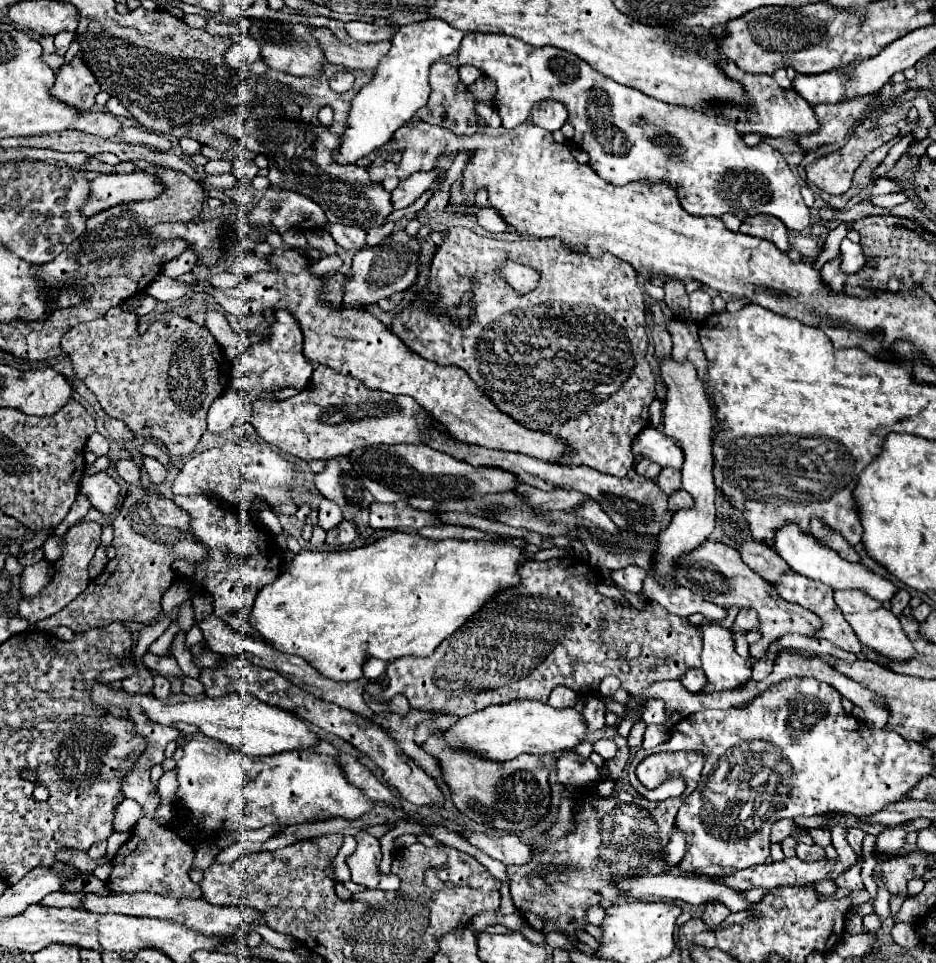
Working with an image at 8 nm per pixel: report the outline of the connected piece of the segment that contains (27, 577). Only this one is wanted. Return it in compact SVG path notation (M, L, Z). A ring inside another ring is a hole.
M41 559L39 563L31 565L31 567L25 567L23 569L23 575L21 575L21 597L33 597L37 595L51 579L53 579L55 571L53 571L53 565L47 563L45 559Z

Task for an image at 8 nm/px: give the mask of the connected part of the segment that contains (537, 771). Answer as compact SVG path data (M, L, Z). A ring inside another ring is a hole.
M435 733L423 745L429 755L441 763L441 779L451 791L451 801L467 819L487 827L491 835L521 833L531 829L549 813L551 787L549 769L537 755L519 755L505 763L493 763L469 755L469 751L455 751L445 745L443 733Z

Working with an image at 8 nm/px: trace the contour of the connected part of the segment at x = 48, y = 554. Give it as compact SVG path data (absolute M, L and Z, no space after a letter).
M49 535L47 541L45 541L45 545L43 545L45 559L51 561L51 563L55 563L55 561L61 557L61 551L63 551L61 545L63 545L63 537L59 537L59 535Z

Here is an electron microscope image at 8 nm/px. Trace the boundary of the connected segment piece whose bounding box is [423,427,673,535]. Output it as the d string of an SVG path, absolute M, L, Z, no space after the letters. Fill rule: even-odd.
M429 429L423 435L423 443L429 445L431 449L443 451L447 455L453 455L459 461L471 463L473 467L497 467L503 471L509 471L513 475L517 475L517 483L527 483L535 489L541 491L553 491L553 489L573 489L573 491L581 491L585 495L589 495L591 499L595 499L603 511L613 519L613 523L617 523L621 529L629 527L641 535L659 535L661 529L665 529L671 521L671 511L667 509L667 495L657 487L655 481L645 479L641 475L635 473L635 469L631 469L623 479L599 473L591 467L571 467L571 465L553 465L553 463L543 463L539 459L531 459L527 455L519 455L519 453L507 453L507 451L493 451L487 447L475 447L469 443L459 443L457 439L437 431L437 429Z

